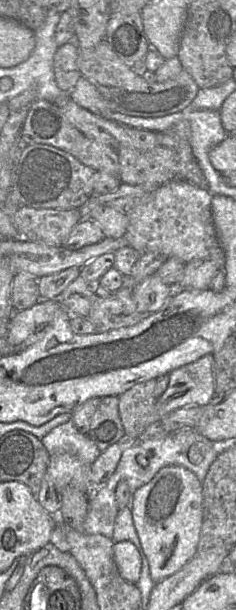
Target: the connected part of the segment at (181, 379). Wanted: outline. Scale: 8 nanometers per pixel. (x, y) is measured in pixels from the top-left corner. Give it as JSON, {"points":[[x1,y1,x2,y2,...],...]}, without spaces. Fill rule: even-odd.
{"points":[[206,354,168,375,168,388,157,400,157,409,163,416,179,408,205,406,215,397,212,354]]}

